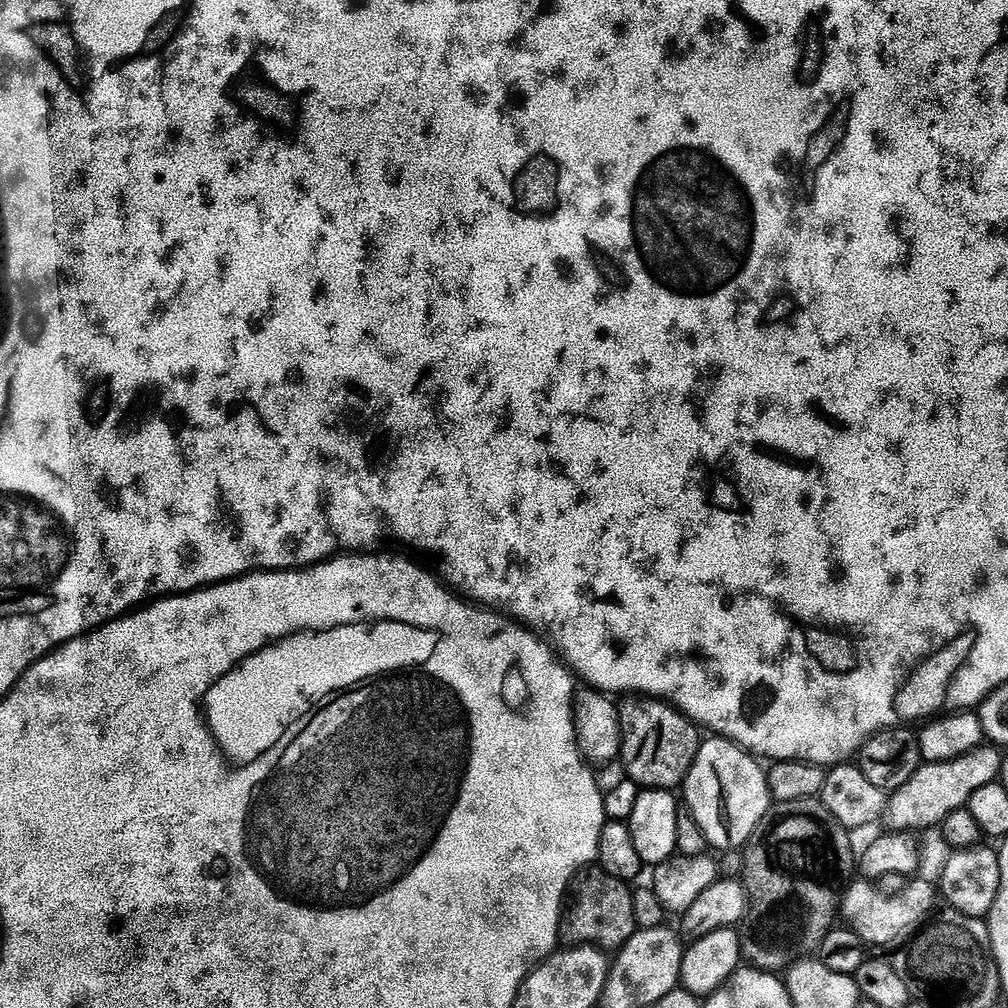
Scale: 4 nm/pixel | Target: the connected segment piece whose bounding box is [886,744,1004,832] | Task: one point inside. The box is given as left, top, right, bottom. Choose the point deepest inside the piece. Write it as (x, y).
(938, 789)

